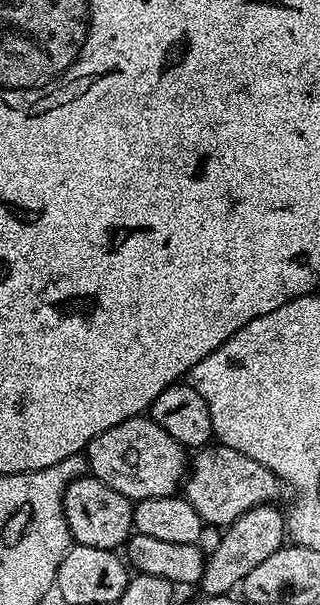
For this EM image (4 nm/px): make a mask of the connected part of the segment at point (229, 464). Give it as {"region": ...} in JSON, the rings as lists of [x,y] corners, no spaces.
{"region":[[[210,444],[198,449],[197,454],[192,455],[191,465],[183,479],[183,496],[199,512],[202,523],[222,528],[229,526],[243,512],[247,512],[256,506],[263,506],[274,501],[280,490],[283,490],[283,483],[280,478],[259,460],[251,460],[251,456],[243,456],[235,448],[227,448],[220,444]]]}

